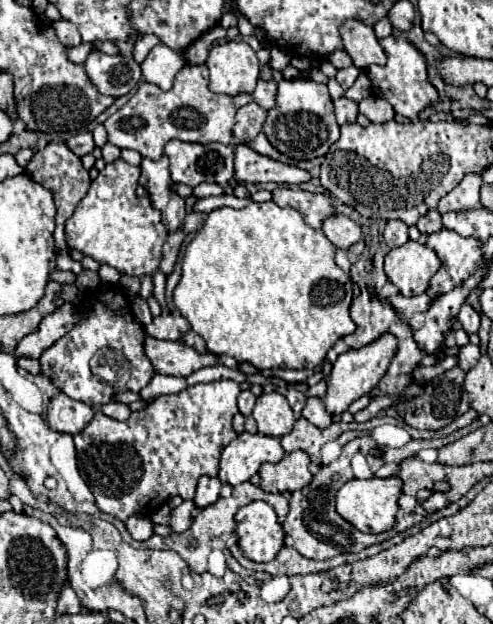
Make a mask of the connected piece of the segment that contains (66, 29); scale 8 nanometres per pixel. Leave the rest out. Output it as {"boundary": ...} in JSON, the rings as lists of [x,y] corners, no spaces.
{"boundary":[[[61,18],[61,20],[53,22],[53,30],[55,30],[55,34],[57,34],[57,38],[59,38],[59,42],[63,46],[71,48],[71,46],[79,46],[81,44],[81,36],[79,36],[77,24]]]}

